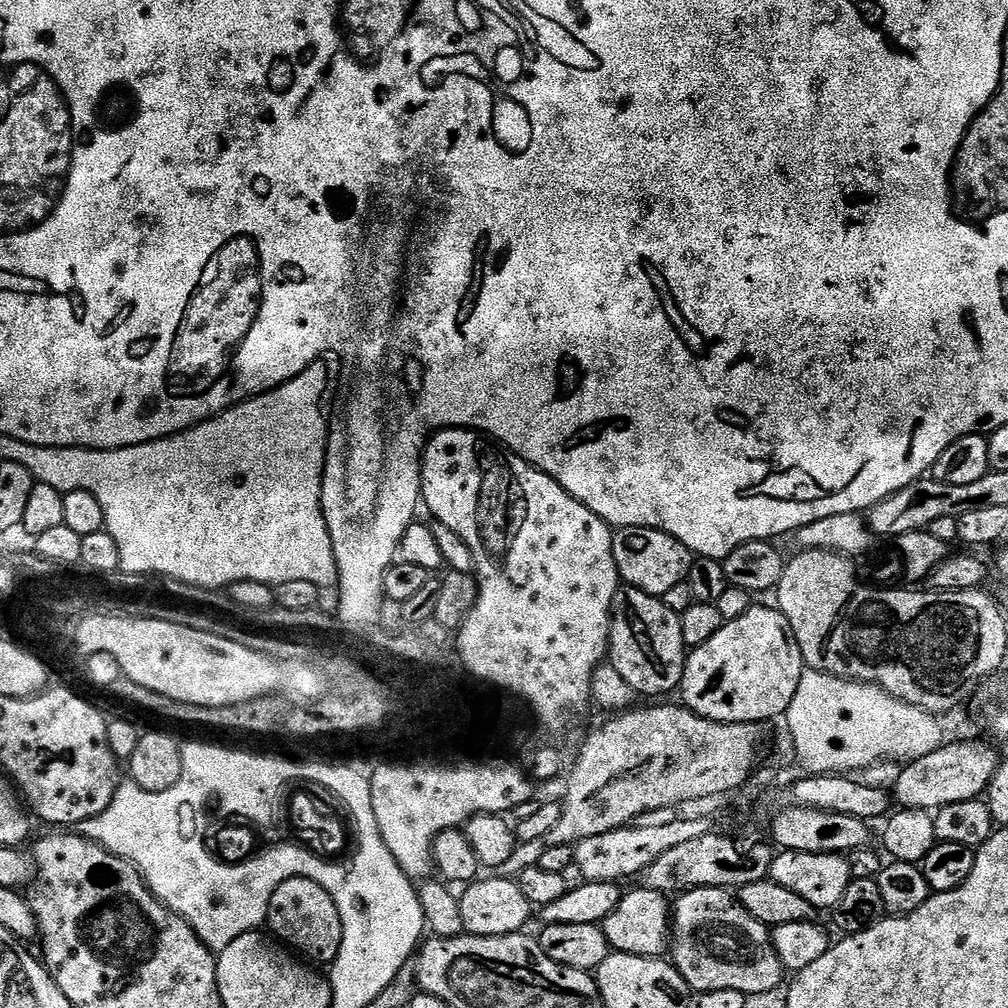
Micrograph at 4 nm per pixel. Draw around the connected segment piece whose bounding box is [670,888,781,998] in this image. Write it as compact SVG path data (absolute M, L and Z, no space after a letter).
M696 888L693 892L686 892L675 897L674 927L670 932L671 963L675 964L685 980L694 985L697 993L708 992L714 987L712 972L708 969L708 951L712 948L714 955L721 956L724 960L732 960L728 964L727 987L743 992L752 998L762 995L763 992L774 991L780 984L781 962L776 956L776 951L772 949L771 943L754 945L752 953L745 958L744 964L739 964L736 959L747 954L748 944L738 929L720 928L708 936L706 929L696 928L696 916L716 916L723 910L724 896L726 892L722 888Z

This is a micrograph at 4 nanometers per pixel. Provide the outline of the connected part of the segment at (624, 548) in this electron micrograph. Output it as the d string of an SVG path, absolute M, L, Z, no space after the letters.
M621 528L613 531L612 545L614 546L614 562L620 571L621 581L627 587L637 588L651 596L664 597L666 590L671 590L673 586L685 583L688 579L688 571L692 569L694 554L678 538L666 534L662 530L653 528Z

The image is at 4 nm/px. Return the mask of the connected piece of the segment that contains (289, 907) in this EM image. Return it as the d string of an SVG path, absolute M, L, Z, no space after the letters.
M301 874L290 878L286 882L282 882L278 886L278 890L274 890L274 894L270 898L266 924L267 927L272 927L271 935L277 941L285 940L285 942L280 942L287 945L289 949L297 948L297 950L292 950L313 965L331 965L340 952L344 935L338 906L334 906L334 898L330 898L326 889L318 886L318 882L311 875L308 877L307 874Z

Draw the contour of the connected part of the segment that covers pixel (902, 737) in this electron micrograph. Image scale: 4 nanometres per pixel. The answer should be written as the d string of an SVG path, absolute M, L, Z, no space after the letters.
M805 670L798 682L798 690L786 713L791 741L800 744L804 763L808 768L821 769L825 774L856 774L859 768L868 768L879 760L900 760L908 762L915 758L926 758L945 743L941 717L924 708L894 698L877 684L862 684L859 680L846 680L830 672Z

